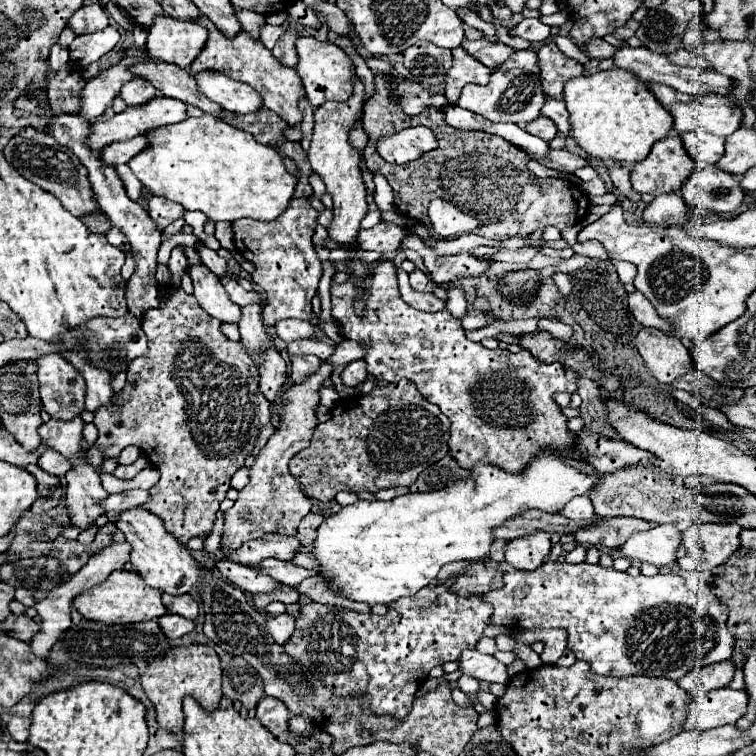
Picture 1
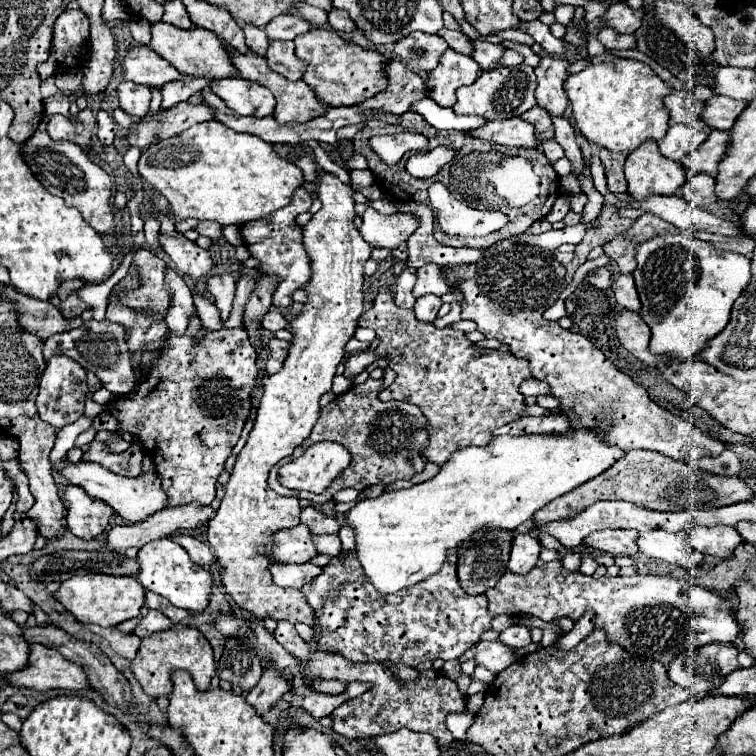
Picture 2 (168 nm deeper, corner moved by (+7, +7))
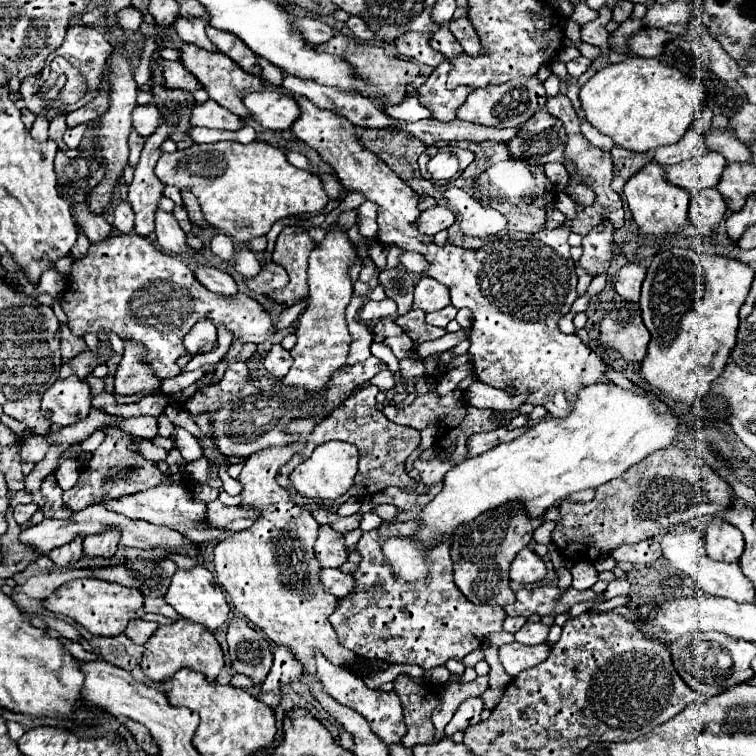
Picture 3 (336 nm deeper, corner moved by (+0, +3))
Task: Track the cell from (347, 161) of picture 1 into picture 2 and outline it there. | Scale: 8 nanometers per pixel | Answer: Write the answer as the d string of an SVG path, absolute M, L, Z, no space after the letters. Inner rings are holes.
M320 170L318 198L322 200L322 208L304 226L304 248L306 248L306 252L308 252L308 256L312 260L312 278L306 284L308 302L304 304L302 314L298 314L290 322L294 340L292 340L292 348L288 352L288 358L286 358L280 372L266 378L264 396L262 396L262 400L258 404L258 414L256 414L254 428L252 428L252 432L248 436L246 446L240 450L240 454L236 458L236 466L234 466L234 472L232 472L230 480L224 486L226 494L222 498L222 504L220 504L216 516L208 522L206 538L208 538L208 544L210 544L212 552L214 552L214 556L218 558L220 574L222 574L222 586L240 608L252 612L256 618L270 616L274 620L282 620L282 618L290 620L292 624L296 624L296 622L304 622L304 624L310 624L310 626L314 624L314 610L308 606L308 602L304 600L300 590L276 586L272 582L270 572L268 572L268 564L272 564L274 560L268 558L268 556L262 556L256 550L256 546L268 544L276 530L292 528L292 526L300 524L300 520L298 520L298 516L300 516L298 498L276 494L268 486L268 472L276 462L280 462L284 456L292 454L294 448L300 446L302 440L310 434L312 426L316 424L316 420L320 416L318 400L320 400L322 394L330 392L332 378L336 374L336 366L344 358L344 344L354 336L356 322L364 312L364 294L362 294L364 278L366 278L364 264L370 258L372 246L368 246L364 242L364 238L360 236L360 232L354 226L354 214L356 212L354 212L352 196L354 196L354 190L348 184L340 182L340 178L330 174L330 172Z

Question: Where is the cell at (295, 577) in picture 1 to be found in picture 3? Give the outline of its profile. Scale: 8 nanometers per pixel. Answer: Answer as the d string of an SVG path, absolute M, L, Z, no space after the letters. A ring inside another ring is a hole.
M323 568L321 582L325 590L335 594L337 598L345 598L355 592L355 578L353 574L343 574L339 568Z

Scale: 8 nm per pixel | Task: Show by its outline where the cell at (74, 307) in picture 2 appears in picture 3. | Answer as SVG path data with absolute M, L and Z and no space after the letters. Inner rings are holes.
M119 234L119 236L107 238L107 240L101 242L101 244L91 244L87 256L73 262L71 274L69 274L69 288L63 292L63 296L61 296L59 302L61 302L61 308L65 310L65 314L67 314L67 318L69 318L69 330L71 330L75 336L85 336L87 332L95 332L95 334L97 334L97 332L105 332L105 334L115 332L115 334L117 334L119 338L123 338L123 340L129 338L129 340L135 340L135 342L143 344L143 346L147 348L147 356L143 358L143 362L149 364L149 366L153 368L155 376L161 378L161 380L173 378L173 376L181 374L181 370L179 370L179 366L177 366L177 358L181 358L181 356L187 354L187 348L183 348L183 336L197 324L197 320L209 318L215 326L225 326L225 328L233 334L233 340L241 340L241 342L265 342L265 340L269 340L269 338L273 336L273 332L271 332L273 322L271 322L269 314L267 314L265 310L261 310L261 306L259 306L257 300L249 298L247 294L241 294L241 292L237 292L235 296L223 296L223 294L213 294L213 292L209 292L209 290L193 276L191 268L189 268L185 262L181 262L179 258L175 258L175 256L171 256L171 254L161 252L159 248L155 248L155 246L149 242L149 238L143 238L143 236L137 236L137 234Z

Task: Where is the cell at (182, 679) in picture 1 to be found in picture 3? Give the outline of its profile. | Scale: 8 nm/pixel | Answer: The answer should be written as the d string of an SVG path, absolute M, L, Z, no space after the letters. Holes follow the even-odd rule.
M181 618L177 622L163 624L153 632L153 636L145 642L141 668L155 682L169 680L169 676L173 676L181 668L197 670L205 674L209 682L213 682L223 668L223 652L215 636L207 628L203 628L203 624L191 624L191 620Z

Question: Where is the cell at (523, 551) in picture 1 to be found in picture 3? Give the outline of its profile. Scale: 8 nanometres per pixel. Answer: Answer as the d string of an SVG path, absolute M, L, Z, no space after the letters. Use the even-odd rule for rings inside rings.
M523 548L511 562L511 570L509 570L509 578L517 584L541 582L545 574L547 570L545 570L543 560L531 548Z

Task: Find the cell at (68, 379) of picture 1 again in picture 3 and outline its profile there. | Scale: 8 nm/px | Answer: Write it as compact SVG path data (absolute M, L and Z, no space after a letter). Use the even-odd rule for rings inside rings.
M75 376L67 380L57 380L41 400L41 412L55 426L63 428L77 420L83 420L91 410L91 390L87 382Z

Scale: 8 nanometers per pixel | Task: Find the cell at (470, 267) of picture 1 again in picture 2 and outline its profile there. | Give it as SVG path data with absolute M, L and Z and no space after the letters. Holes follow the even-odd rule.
M426 264L418 268L418 282L414 286L414 296L424 296L424 294L436 294L442 296L446 292L452 292L452 284L444 280L444 268L436 264Z

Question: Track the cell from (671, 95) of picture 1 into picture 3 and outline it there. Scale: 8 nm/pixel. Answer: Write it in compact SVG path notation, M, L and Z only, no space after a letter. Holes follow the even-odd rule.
M713 128L711 134L705 136L705 140L707 140L707 148L723 154L727 158L727 162L747 162L747 160L751 160L751 150L727 130L715 130Z

